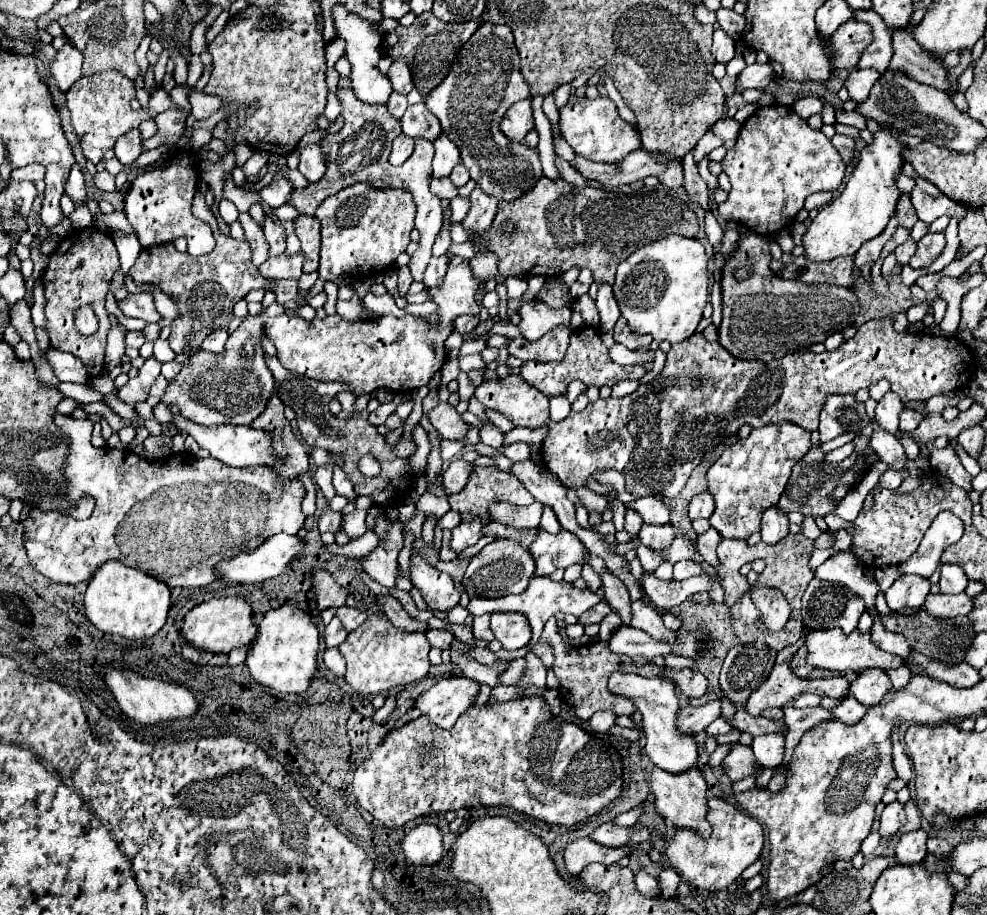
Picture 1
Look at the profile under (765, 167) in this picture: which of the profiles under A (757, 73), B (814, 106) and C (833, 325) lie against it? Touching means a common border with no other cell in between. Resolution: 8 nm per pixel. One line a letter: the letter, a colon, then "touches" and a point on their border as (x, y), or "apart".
A: apart
B: touches (798, 114)
C: touches (757, 233)

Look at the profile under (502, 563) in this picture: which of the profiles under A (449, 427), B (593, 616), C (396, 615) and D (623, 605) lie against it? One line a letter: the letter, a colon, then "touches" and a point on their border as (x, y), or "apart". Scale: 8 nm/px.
A: apart
B: apart
C: apart
D: apart

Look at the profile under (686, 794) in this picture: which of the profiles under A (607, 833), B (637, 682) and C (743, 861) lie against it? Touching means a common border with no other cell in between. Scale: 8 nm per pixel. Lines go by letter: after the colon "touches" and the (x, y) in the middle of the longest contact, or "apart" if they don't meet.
A: apart
B: touches (674, 772)
C: touches (696, 831)

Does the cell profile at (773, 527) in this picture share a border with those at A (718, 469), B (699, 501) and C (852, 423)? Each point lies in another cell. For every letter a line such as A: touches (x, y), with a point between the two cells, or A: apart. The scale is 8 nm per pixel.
A: touches (762, 514)
B: apart
C: apart

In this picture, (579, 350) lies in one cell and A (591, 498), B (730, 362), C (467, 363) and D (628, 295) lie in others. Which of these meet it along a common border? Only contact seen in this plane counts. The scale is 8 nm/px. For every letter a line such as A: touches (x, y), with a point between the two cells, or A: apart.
A: apart
B: touches (533, 386)
C: apart
D: apart

